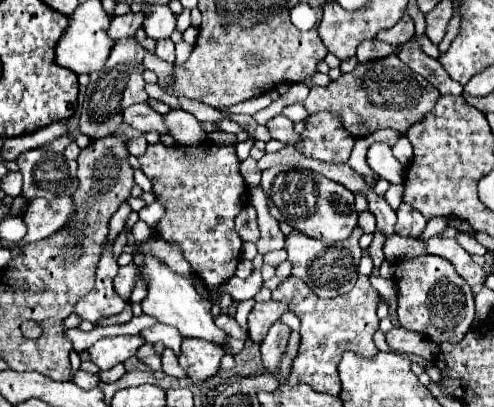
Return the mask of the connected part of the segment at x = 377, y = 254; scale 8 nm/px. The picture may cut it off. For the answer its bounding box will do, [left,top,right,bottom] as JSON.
[368,231,386,273]

